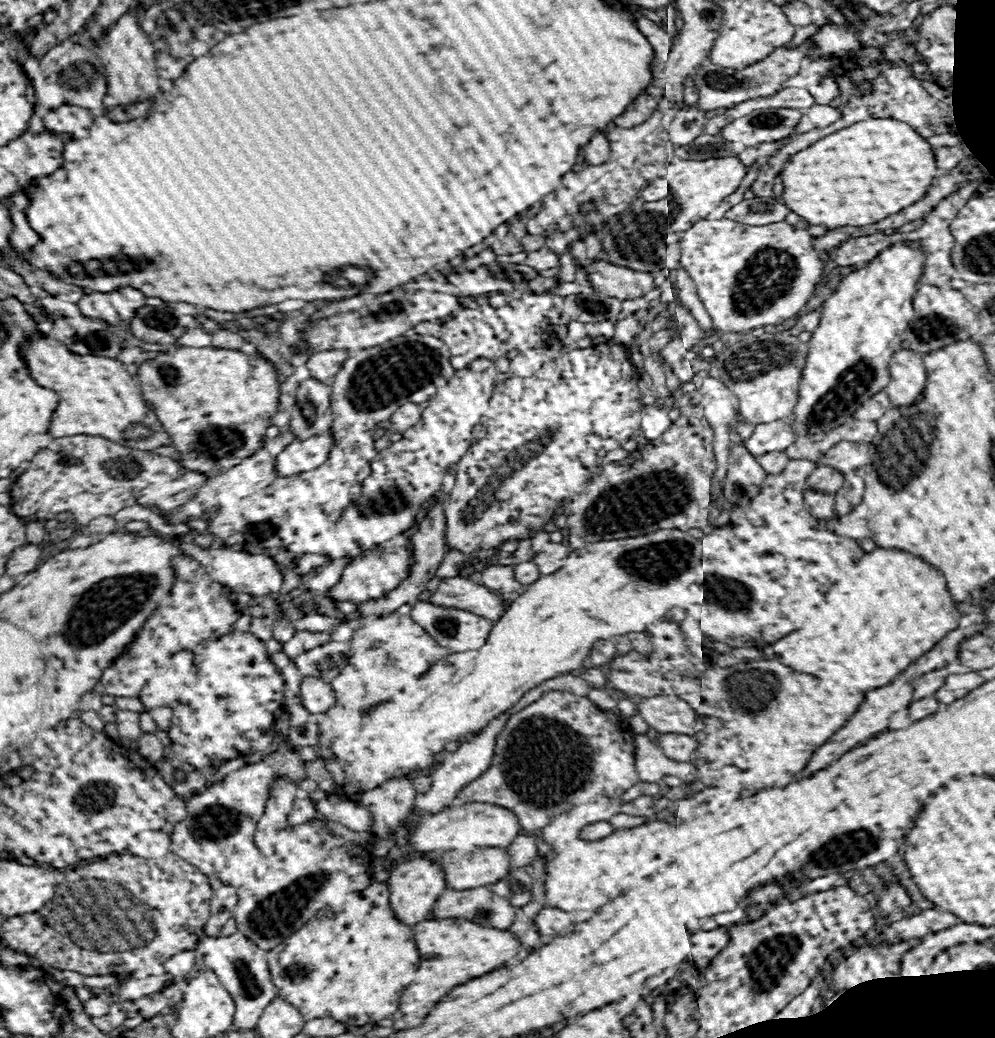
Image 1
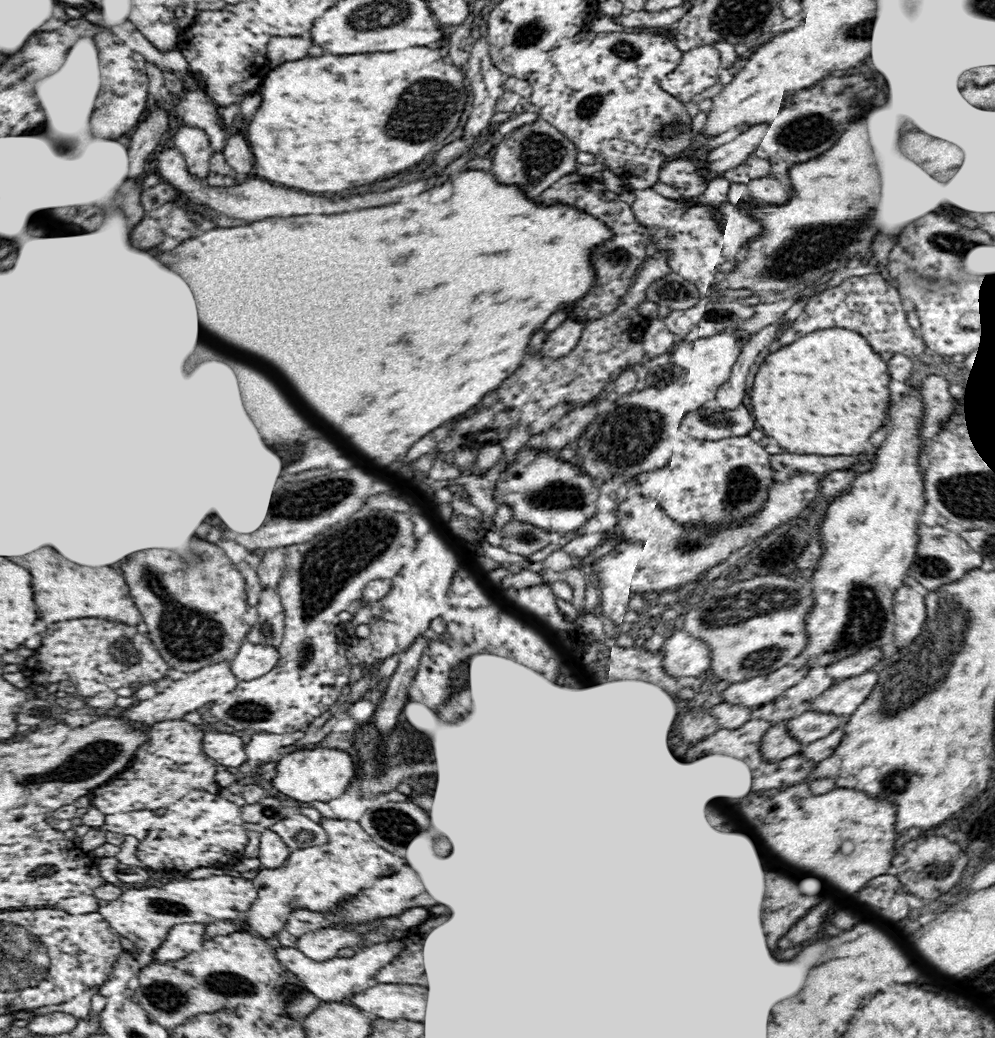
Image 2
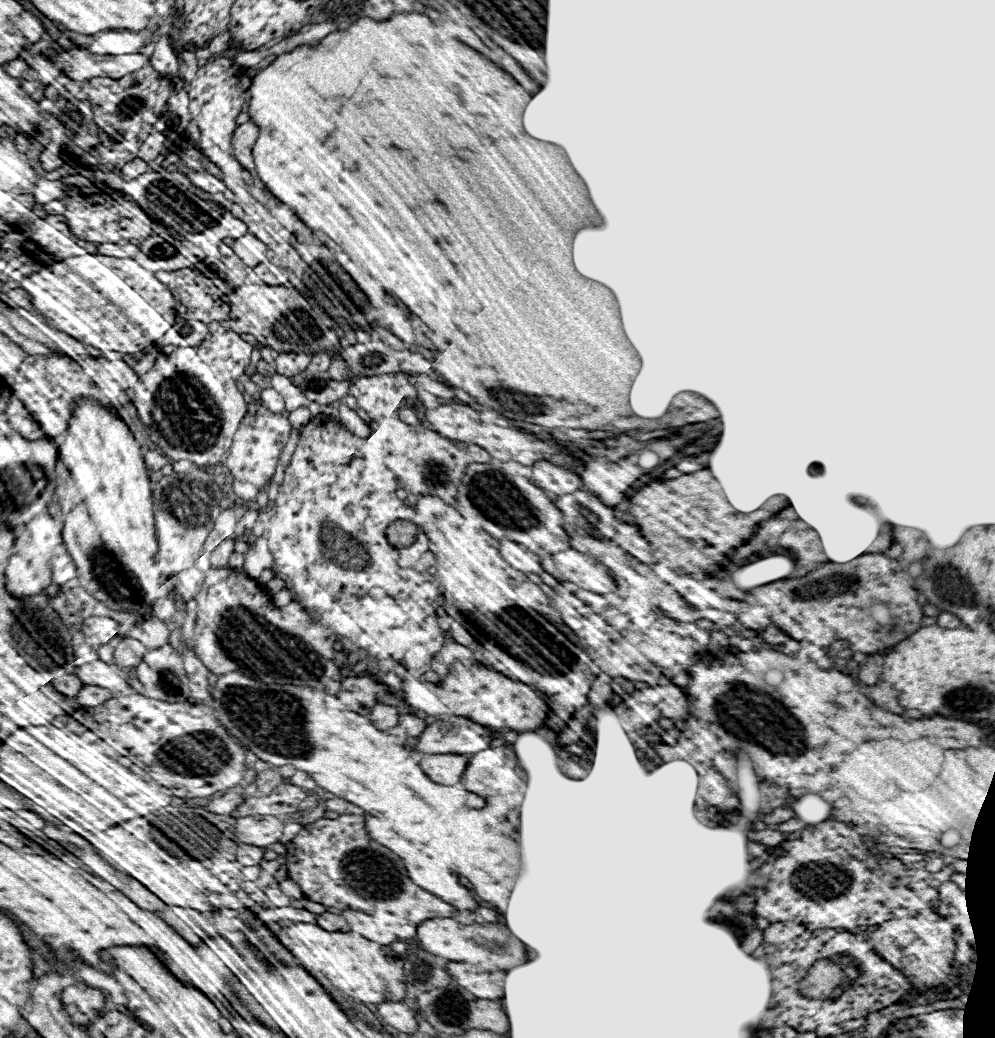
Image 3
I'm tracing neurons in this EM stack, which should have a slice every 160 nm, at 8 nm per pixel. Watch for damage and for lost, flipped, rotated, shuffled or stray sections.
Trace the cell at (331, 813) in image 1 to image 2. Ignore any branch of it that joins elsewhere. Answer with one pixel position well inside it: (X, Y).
(333, 981)

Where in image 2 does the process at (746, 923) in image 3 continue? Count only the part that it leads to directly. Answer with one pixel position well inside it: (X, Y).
(140, 918)

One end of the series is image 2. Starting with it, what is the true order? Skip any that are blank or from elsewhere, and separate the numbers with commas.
2, 1, 3

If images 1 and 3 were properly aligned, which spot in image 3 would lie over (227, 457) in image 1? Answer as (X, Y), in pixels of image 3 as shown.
(685, 581)

